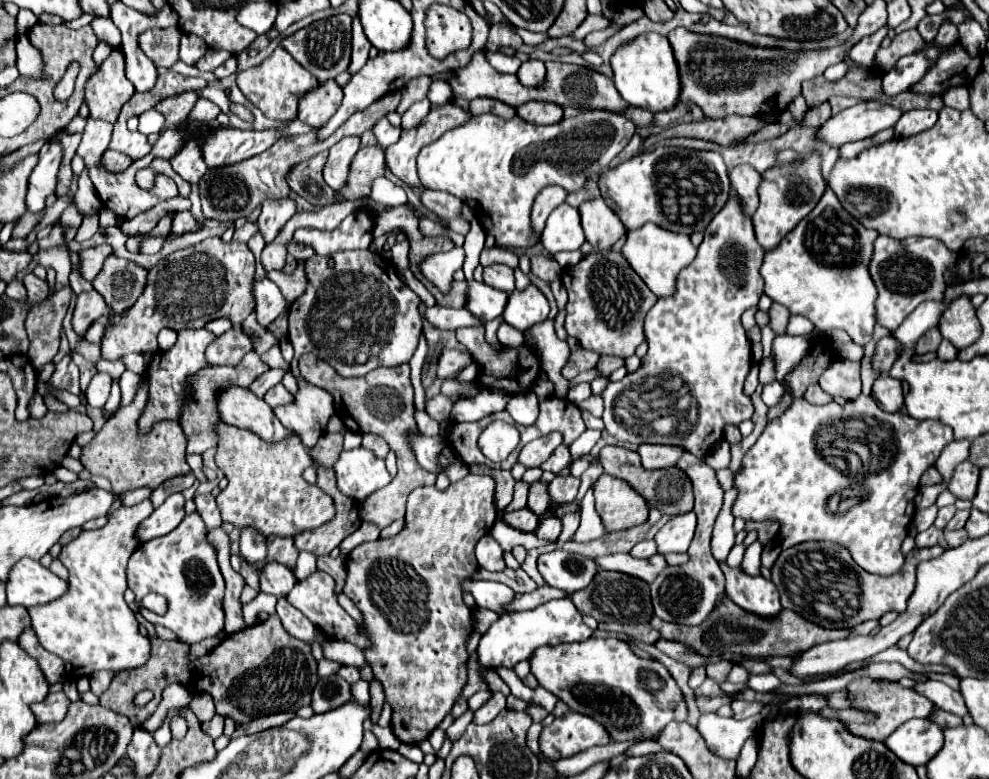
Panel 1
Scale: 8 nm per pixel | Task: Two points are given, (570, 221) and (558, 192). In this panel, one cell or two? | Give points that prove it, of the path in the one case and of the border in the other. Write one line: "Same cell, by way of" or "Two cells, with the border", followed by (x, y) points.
Two cells, with the border (539, 235), (544, 231), (546, 220), (548, 219), (548, 216), (552, 213), (552, 210), (554, 210), (556, 206), (562, 204), (562, 202), (566, 201)

